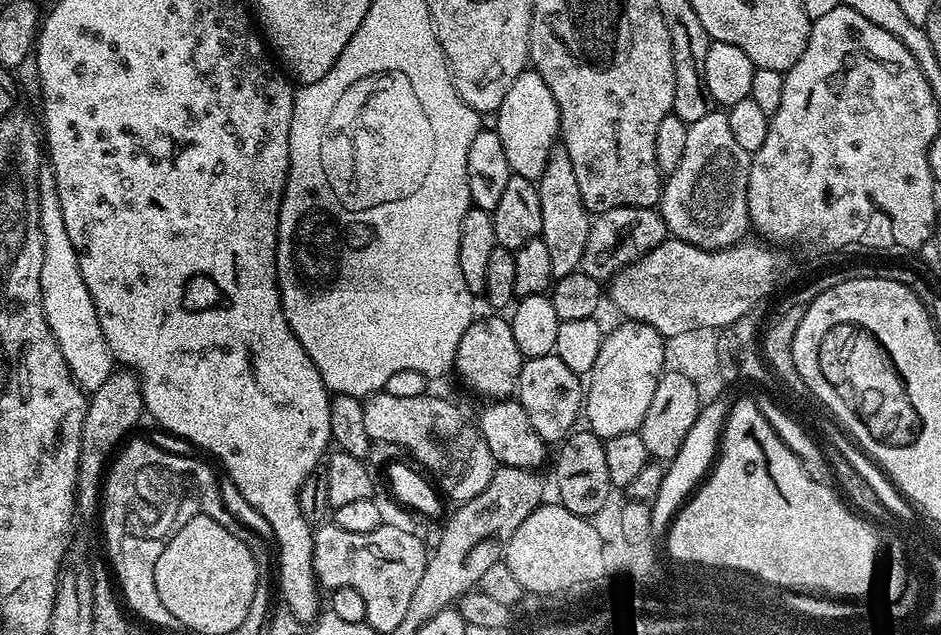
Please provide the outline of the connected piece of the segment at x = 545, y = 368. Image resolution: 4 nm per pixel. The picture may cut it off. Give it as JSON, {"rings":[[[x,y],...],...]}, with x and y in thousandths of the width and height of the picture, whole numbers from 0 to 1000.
{"rings":[[[588,557],[558,565],[548,608],[555,646],[559,646],[559,658],[563,658],[563,671],[572,677],[579,696],[598,694],[613,672],[612,660],[615,663],[618,655],[623,611],[617,594],[612,592],[597,564]]]}

